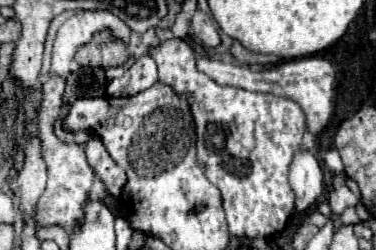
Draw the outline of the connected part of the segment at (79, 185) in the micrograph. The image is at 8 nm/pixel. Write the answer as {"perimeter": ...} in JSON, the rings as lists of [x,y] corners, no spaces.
{"perimeter":[[[51,76],[41,86],[41,106],[35,112],[37,118],[37,138],[41,142],[41,154],[47,164],[47,188],[37,200],[37,226],[61,226],[67,234],[77,230],[77,222],[81,222],[81,210],[85,210],[85,202],[89,200],[89,190],[93,184],[93,170],[85,160],[85,146],[77,144],[63,144],[53,134],[53,122],[59,118],[61,98],[65,90],[65,80],[59,76]]]}

